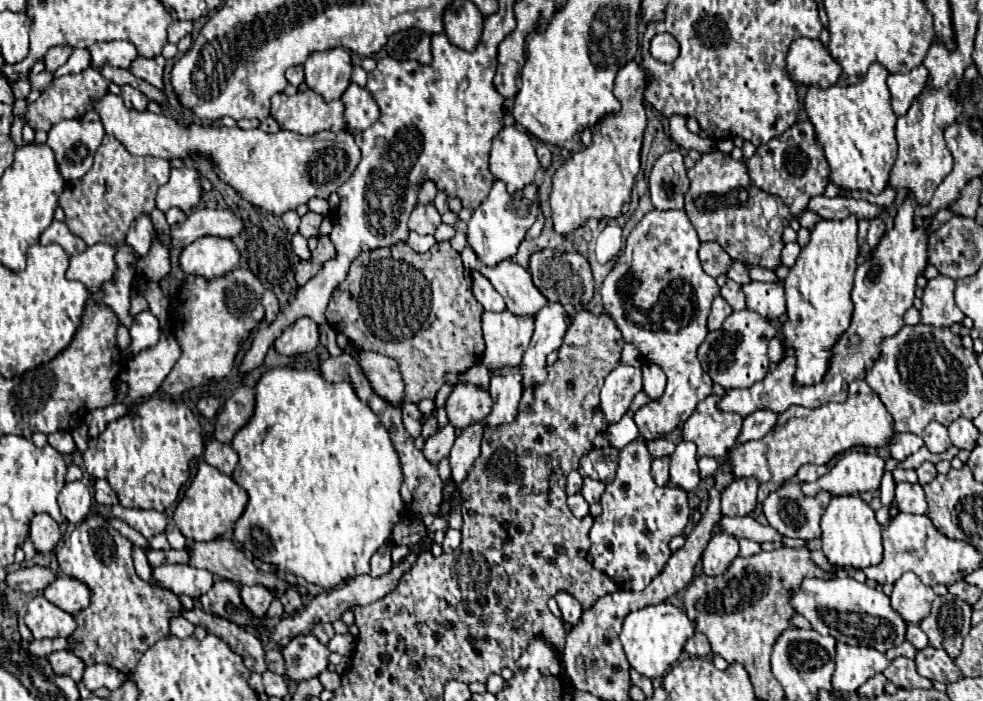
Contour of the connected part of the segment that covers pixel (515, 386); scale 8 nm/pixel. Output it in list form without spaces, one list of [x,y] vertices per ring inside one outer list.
[[[501,368],[493,372],[489,394],[493,400],[491,414],[481,420],[481,426],[499,428],[503,424],[511,424],[519,412],[521,400],[521,374],[519,368]]]

